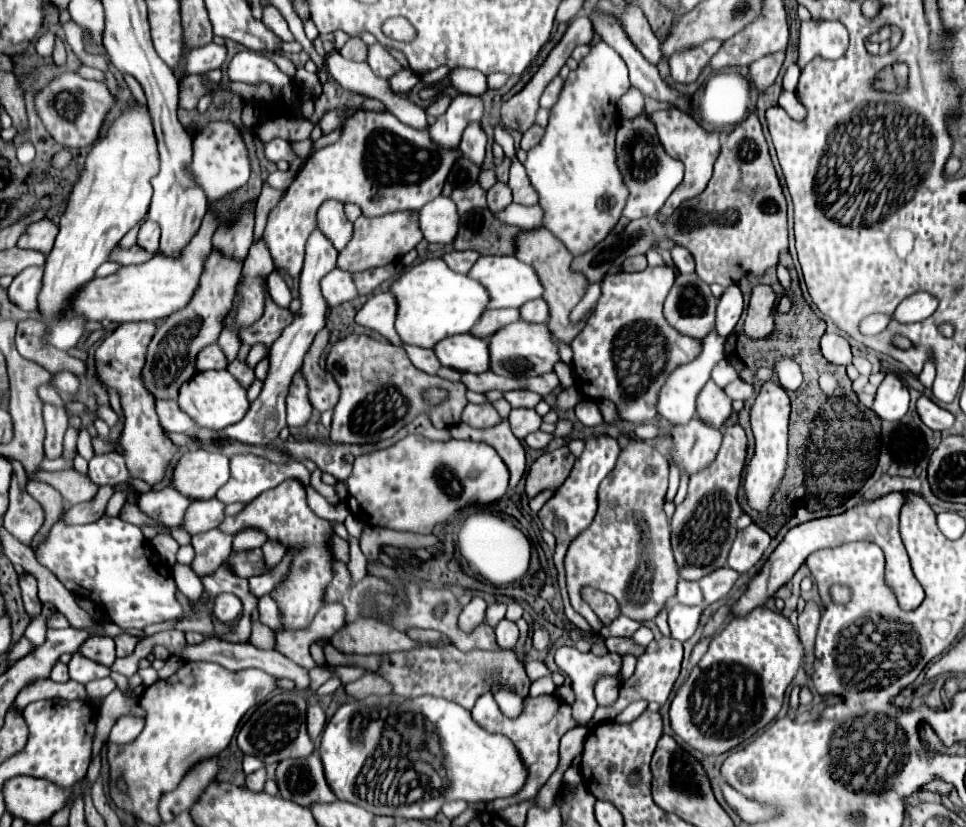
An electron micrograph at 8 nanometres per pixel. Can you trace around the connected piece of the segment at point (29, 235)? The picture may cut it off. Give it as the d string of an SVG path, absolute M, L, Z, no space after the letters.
M38 220L26 228L22 238L18 240L18 248L32 248L48 254L56 234L58 234L58 228L50 220Z

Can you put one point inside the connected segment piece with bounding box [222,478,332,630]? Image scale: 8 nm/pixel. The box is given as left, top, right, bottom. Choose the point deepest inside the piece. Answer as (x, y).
(282, 513)

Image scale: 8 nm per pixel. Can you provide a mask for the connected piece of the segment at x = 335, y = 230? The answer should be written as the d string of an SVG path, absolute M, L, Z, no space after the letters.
M328 202L318 208L318 228L332 242L332 246L340 252L352 240L352 222L346 220L342 204Z

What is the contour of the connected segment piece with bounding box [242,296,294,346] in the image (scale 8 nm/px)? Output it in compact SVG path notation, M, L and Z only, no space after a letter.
M270 296L266 298L266 310L262 320L254 322L244 334L242 334L242 342L248 344L256 344L262 342L266 346L270 346L282 332L282 328L286 328L286 324L290 324L290 316L294 316L292 312L288 312L286 308L278 308Z

